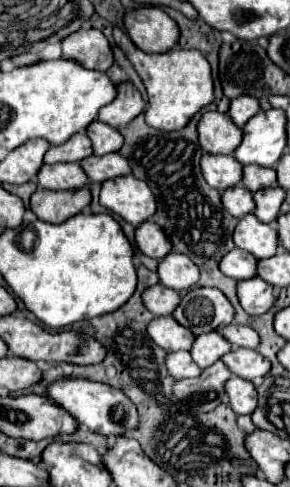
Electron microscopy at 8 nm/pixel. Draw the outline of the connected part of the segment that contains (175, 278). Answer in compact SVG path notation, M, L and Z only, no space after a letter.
M172 251L170 255L166 255L160 261L158 275L160 275L162 285L166 285L174 291L188 291L198 283L200 269L186 255L182 255L178 251Z

